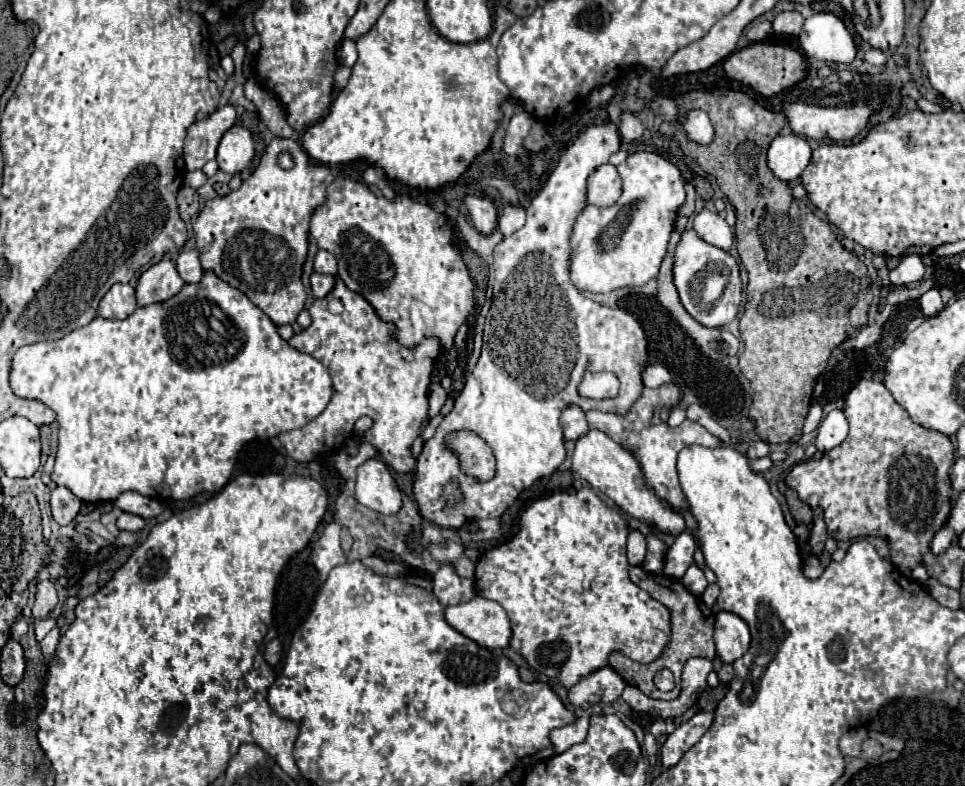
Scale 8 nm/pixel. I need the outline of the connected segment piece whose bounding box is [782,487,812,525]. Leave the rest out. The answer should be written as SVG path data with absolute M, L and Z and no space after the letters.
M784 487L784 497L788 499L788 505L790 505L790 511L792 511L792 517L796 519L796 523L804 523L804 525L810 525L812 523L812 509L808 505L804 505L804 501L800 501L798 493Z

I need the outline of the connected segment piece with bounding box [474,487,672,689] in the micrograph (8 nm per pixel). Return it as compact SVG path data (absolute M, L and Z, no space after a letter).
M584 487L576 493L564 493L564 491L558 491L550 497L544 497L540 501L536 501L534 505L530 505L524 515L522 515L522 521L520 521L520 531L504 545L498 545L490 551L486 551L478 563L476 563L476 593L484 599L490 599L490 601L496 601L504 607L504 611L508 613L508 619L512 623L512 631L514 631L514 637L512 637L512 643L510 647L520 653L528 665L546 675L550 681L560 681L560 685L564 685L566 689L570 689L572 685L576 685L582 677L602 669L608 661L608 655L612 651L620 651L622 655L630 657L632 661L638 661L638 663L652 663L656 657L660 657L664 653L664 649L668 647L668 641L670 641L670 635L672 635L672 627L670 627L670 613L668 609L658 603L656 599L652 599L646 591L642 591L638 585L634 585L628 577L628 561L626 561L626 537L628 537L628 523L624 521L624 517L608 507L592 489Z

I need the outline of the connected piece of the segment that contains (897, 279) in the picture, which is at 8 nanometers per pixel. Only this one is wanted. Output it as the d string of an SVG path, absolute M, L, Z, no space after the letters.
M906 255L898 267L894 267L890 271L890 283L894 287L904 287L904 285L910 285L910 283L918 283L924 275L924 265L920 261L918 255Z

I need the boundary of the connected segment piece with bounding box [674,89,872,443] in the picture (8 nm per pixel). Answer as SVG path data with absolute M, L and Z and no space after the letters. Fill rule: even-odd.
M714 89L714 91L690 91L684 95L684 109L702 109L708 113L716 137L710 145L698 145L690 141L682 129L674 129L674 137L680 143L686 157L696 161L708 175L714 175L720 191L736 207L736 247L742 265L748 271L747 301L740 317L740 337L744 341L744 353L740 355L740 369L752 383L752 407L750 417L756 421L756 433L768 443L788 443L794 435L802 433L804 417L810 409L812 389L816 377L826 369L832 349L836 349L854 329L866 325L868 307L872 301L870 283L866 279L866 265L834 235L832 227L824 223L814 211L792 197L792 189L776 179L766 167L766 149L770 141L786 127L784 113L772 113L758 105L742 91ZM746 103L758 115L754 129L738 129L734 121L734 107Z

